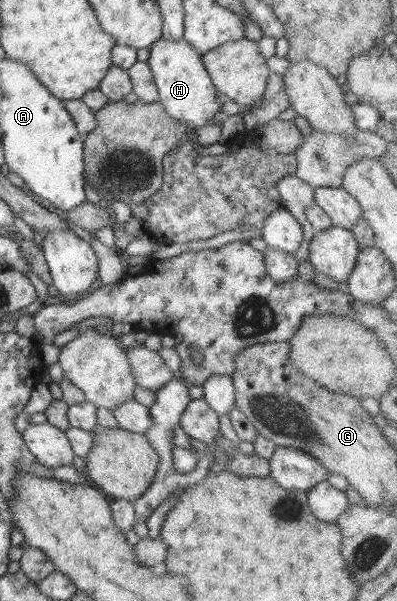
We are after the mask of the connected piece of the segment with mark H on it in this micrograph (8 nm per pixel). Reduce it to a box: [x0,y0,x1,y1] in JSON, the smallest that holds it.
[148,41,222,131]

